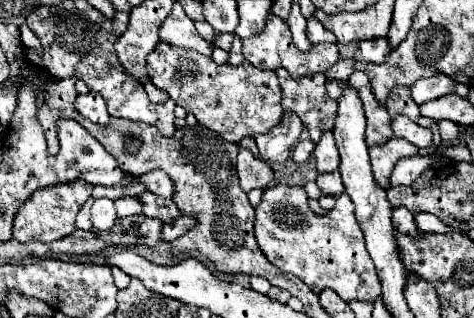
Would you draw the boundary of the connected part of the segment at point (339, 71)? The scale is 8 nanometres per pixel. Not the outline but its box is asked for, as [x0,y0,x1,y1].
[325,58,355,80]

